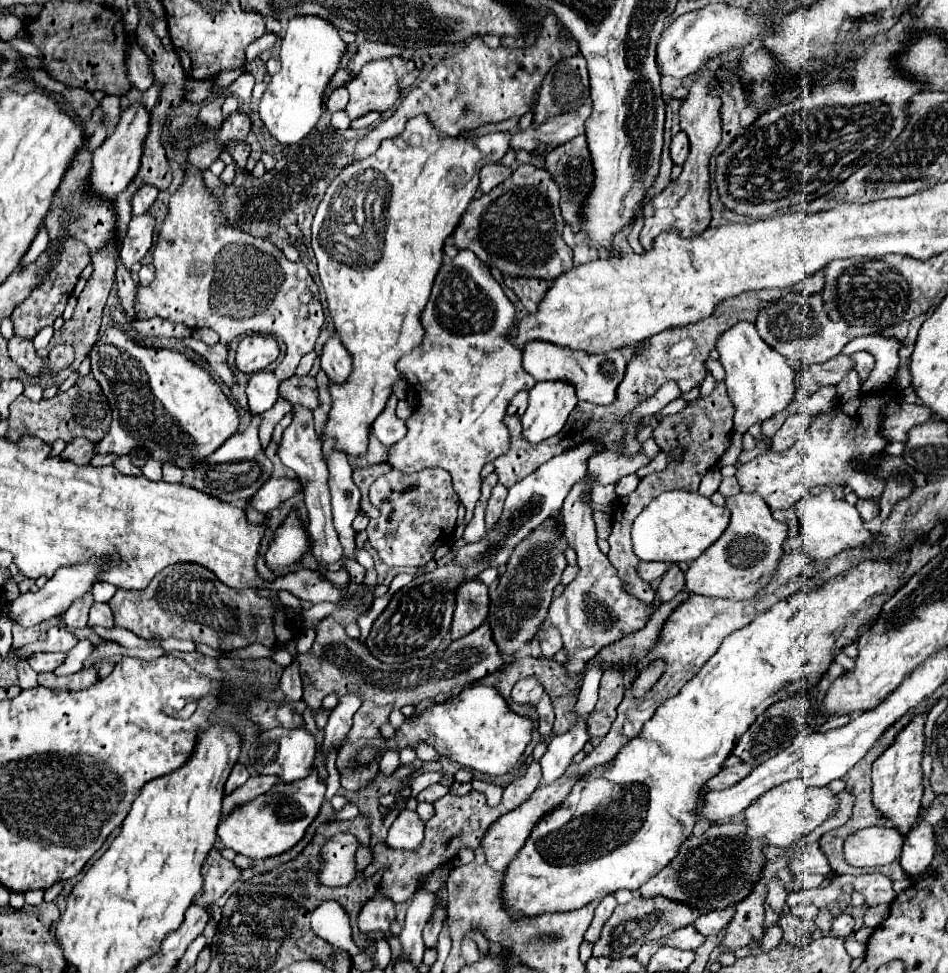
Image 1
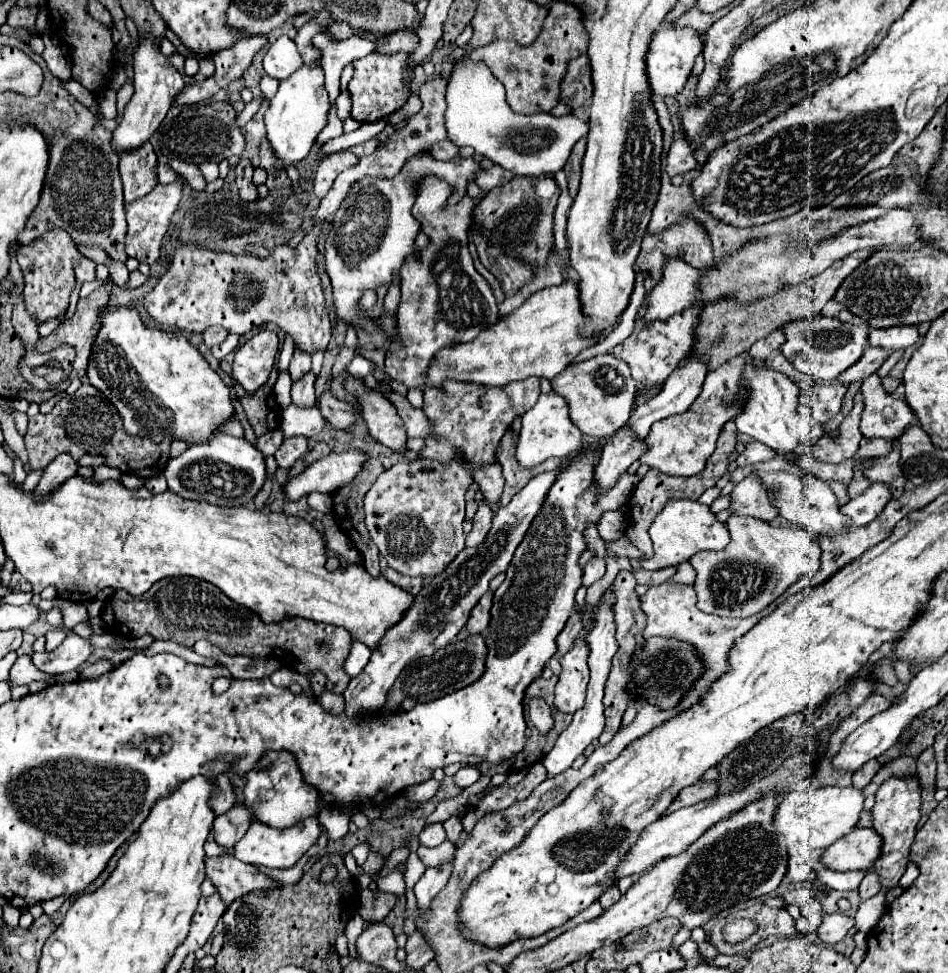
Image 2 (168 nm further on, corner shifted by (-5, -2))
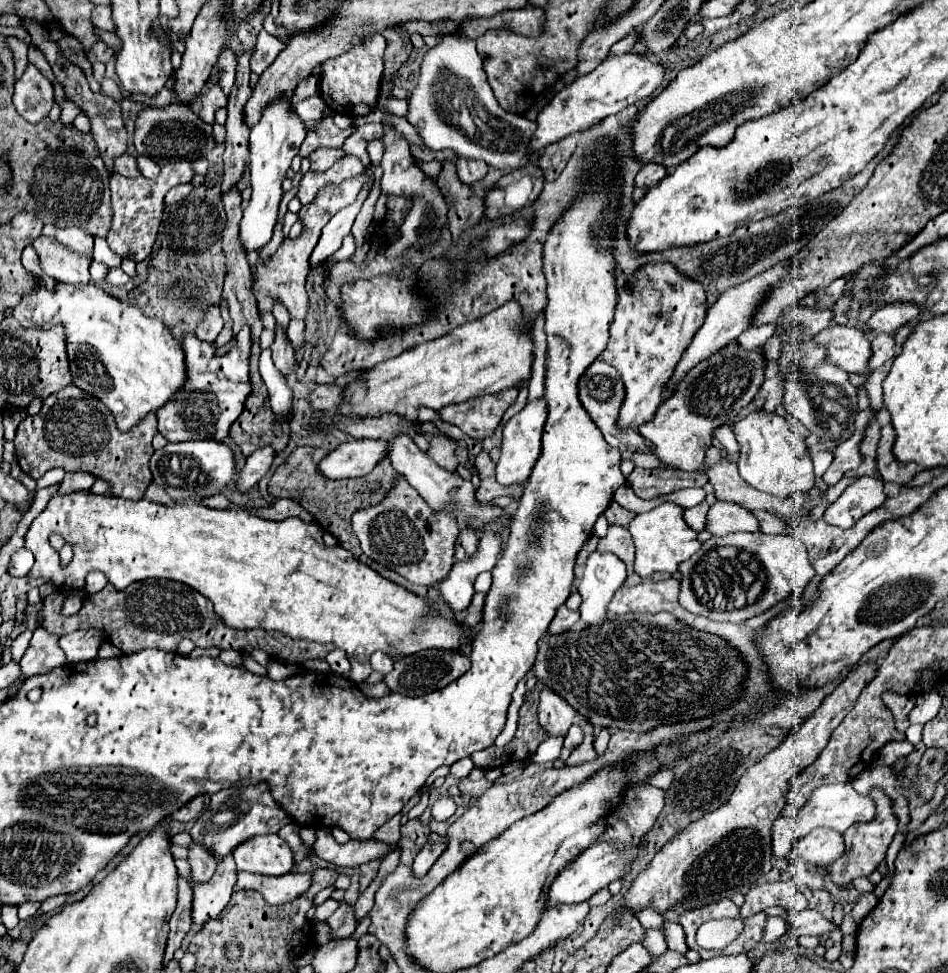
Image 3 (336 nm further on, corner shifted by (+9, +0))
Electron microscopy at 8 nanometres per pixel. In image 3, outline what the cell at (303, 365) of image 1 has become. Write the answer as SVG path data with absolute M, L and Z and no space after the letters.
M292 317L290 318L286 334L294 349L299 347L303 340L304 328L305 325L303 321L293 319Z

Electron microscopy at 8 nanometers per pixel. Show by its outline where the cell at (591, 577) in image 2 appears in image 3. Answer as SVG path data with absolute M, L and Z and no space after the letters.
M611 525L609 531L607 531L607 535L605 535L603 539L599 539L597 551L609 551L609 553L615 553L621 561L625 561L627 573L634 573L635 545L627 529Z

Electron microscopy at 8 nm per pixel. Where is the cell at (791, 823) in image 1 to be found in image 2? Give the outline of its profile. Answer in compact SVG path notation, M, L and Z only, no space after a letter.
M821 787L815 791L791 791L779 803L775 815L777 833L785 835L789 841L803 841L811 847L825 849L831 841L847 835L857 827L859 815L863 811L863 793L855 787Z

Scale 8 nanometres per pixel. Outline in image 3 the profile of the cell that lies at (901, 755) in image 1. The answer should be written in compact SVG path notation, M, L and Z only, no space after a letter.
M873 787L869 791L869 797L873 795L875 799L875 807L877 807L877 819L871 819L869 823L855 823L853 827L849 827L849 831L845 831L845 853L829 865L829 873L833 877L835 883L839 885L847 885L851 879L855 877L867 877L869 873L873 873L877 869L877 865L881 861L885 861L887 849L897 833L897 817L893 813L893 801L879 789Z

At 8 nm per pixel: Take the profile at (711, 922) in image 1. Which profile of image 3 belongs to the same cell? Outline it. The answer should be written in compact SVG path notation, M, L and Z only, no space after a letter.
M665 921L665 937L667 937L667 945L669 949L677 951L677 953L687 953L689 947L685 943L685 931L679 923L673 923L673 921Z

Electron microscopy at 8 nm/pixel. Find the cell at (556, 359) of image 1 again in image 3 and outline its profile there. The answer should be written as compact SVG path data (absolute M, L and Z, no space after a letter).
M595 359L589 369L581 375L579 379L579 401L583 405L583 409L589 413L591 421L599 427L599 431L603 433L605 441L613 447L621 447L621 449L635 449L635 451L647 451L649 443L633 429L625 429L625 431L617 431L615 429L615 421L617 421L617 413L619 407L623 403L623 395L625 395L625 387L623 381L619 377L619 373L615 371L615 367L611 367L609 363L605 363L603 359Z

